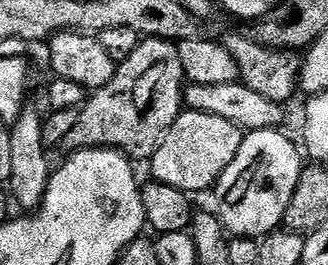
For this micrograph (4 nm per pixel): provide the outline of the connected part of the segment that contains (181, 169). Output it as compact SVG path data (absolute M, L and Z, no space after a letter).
M184 110L180 112L177 122L169 126L161 146L152 154L149 167L151 176L165 186L177 186L177 190L188 194L203 192L206 188L214 189L221 174L237 158L245 133L242 128L225 122L225 118L213 118L213 114L201 114Z

